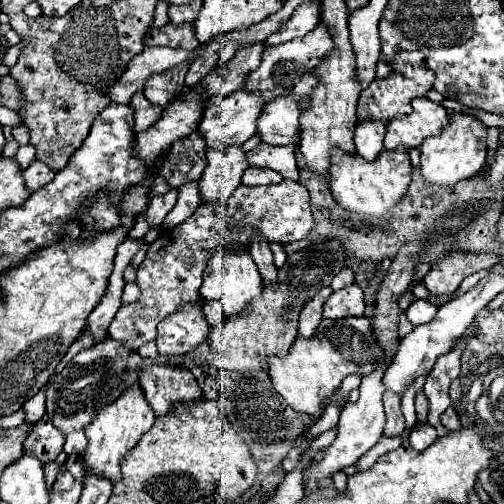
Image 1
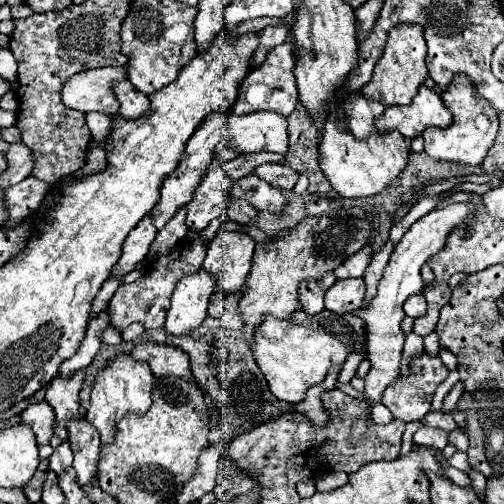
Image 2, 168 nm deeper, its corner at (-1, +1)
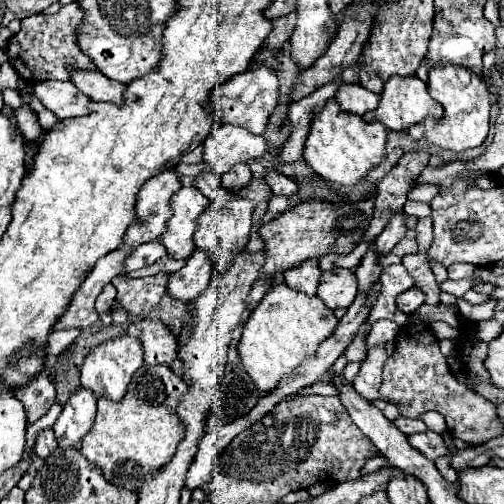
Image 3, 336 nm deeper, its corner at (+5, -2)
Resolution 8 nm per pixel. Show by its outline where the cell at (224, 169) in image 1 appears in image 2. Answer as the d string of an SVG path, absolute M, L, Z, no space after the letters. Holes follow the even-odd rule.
M214 161L196 187L192 201L186 205L186 225L194 231L202 231L212 219L226 213L226 197L230 187L232 179L228 179L224 169L216 167Z

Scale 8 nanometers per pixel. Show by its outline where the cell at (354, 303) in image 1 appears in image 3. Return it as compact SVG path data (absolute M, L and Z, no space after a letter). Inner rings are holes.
M344 268L326 270L318 284L318 296L332 310L348 308L356 296L356 274Z

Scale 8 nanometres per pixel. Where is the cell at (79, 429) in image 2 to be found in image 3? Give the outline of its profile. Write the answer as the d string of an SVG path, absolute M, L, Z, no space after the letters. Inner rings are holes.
M78 388L62 408L54 428L60 448L74 448L92 428L96 416L96 396L88 388Z

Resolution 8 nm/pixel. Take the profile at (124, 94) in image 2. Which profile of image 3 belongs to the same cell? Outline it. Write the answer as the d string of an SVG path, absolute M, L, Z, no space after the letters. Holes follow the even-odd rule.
M70 70L70 82L82 90L90 100L96 102L114 102L114 104L122 104L122 92L124 92L124 84L118 84L106 76L102 76L100 72L94 70Z

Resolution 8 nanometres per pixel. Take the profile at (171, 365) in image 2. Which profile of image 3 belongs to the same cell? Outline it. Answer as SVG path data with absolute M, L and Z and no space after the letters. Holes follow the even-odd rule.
M150 318L136 320L128 326L126 332L142 342L146 364L150 364L150 366L154 366L154 364L170 366L176 360L178 342L172 336L172 332L166 328L164 322L150 320Z

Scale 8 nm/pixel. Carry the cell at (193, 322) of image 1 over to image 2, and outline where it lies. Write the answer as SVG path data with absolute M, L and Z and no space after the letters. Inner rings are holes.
M198 271L178 281L172 307L168 309L164 331L168 335L188 335L208 317L208 303L214 293L214 279L206 271Z

